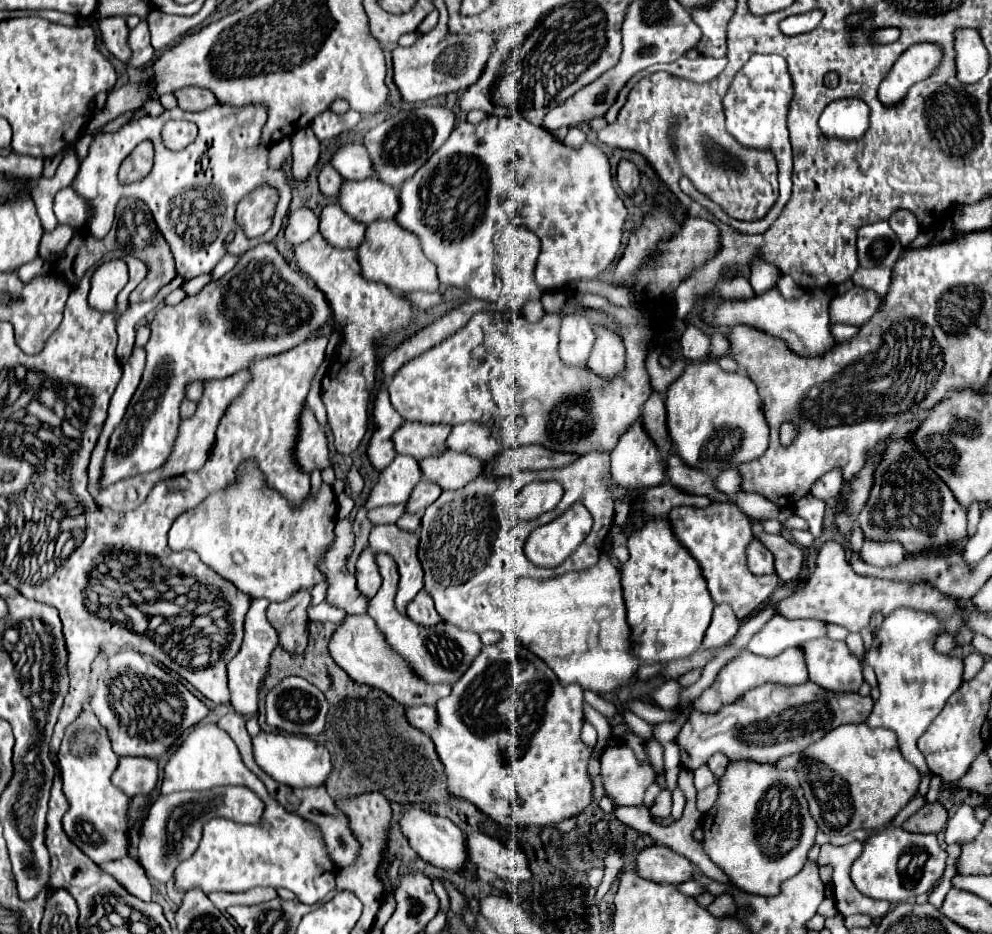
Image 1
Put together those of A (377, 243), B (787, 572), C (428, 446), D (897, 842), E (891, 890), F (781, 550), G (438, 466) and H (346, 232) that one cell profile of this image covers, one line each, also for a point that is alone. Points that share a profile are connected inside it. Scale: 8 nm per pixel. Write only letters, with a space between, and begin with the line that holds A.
A
B F
C
D E
G
H

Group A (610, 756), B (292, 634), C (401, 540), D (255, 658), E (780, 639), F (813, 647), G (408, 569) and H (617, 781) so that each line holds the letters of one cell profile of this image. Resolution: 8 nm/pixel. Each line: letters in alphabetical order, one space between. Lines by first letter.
A H
B
C G
D
E
F

